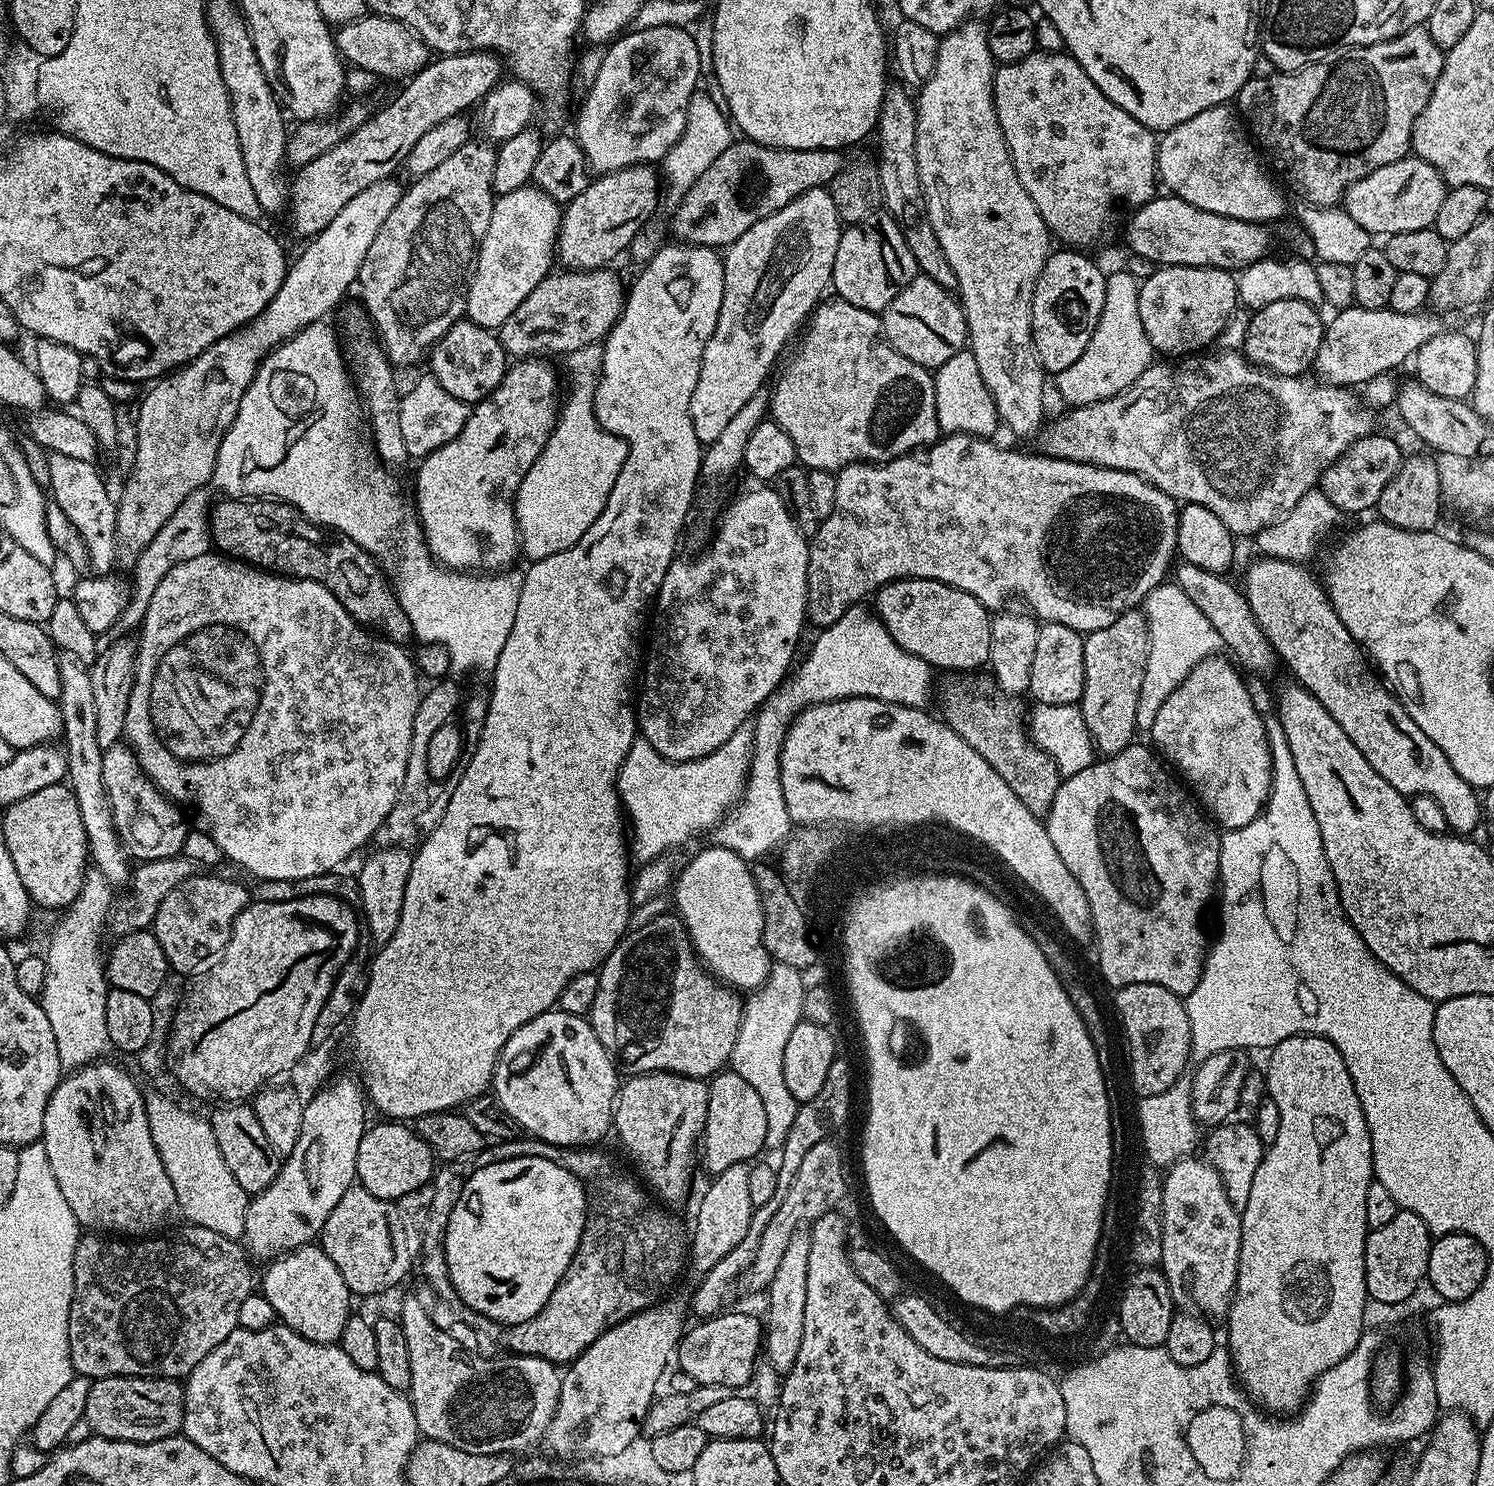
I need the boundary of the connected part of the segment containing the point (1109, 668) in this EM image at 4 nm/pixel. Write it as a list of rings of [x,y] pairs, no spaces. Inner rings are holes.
[[[1140,610],[1123,612],[1110,626],[1084,636],[1086,678],[1078,707],[1097,753],[1113,756],[1133,743],[1135,736],[1132,735],[1138,732],[1138,694],[1142,690],[1142,674],[1146,674],[1149,650],[1148,623]]]

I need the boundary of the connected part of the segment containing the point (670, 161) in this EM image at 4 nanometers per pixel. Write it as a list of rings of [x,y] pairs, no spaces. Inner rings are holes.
[[[716,86],[712,88],[712,96],[704,90],[698,90],[690,98],[688,109],[686,109],[686,126],[678,138],[678,142],[664,155],[662,161],[662,184],[666,189],[666,200],[669,205],[679,204],[680,199],[706,174],[711,164],[718,159],[718,154],[726,150],[726,146],[734,143],[733,125],[722,107],[721,101],[724,99],[722,90]]]

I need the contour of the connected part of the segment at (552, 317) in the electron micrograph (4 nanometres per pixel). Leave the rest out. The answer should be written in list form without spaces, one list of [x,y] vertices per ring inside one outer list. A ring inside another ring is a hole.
[[[608,266],[591,270],[560,270],[560,273],[557,271],[542,278],[542,282],[526,294],[526,302],[522,302],[522,306],[518,306],[518,310],[514,310],[514,314],[510,314],[510,318],[506,318],[504,325],[498,329],[500,345],[509,357],[548,358],[551,352],[571,354],[588,344],[603,341],[608,331],[616,325],[626,299],[626,284],[612,270]]]

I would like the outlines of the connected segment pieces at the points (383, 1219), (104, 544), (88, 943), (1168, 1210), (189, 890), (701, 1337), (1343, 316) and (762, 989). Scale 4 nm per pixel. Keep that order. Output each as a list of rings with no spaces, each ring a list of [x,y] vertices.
[[[359,1186],[346,1190],[338,1206],[330,1210],[318,1243],[330,1262],[338,1266],[338,1274],[342,1274],[349,1293],[357,1297],[376,1296],[394,1287],[411,1268],[413,1270],[414,1244],[408,1241],[408,1232],[400,1219],[402,1213],[393,1201],[378,1198]]]
[[[51,453],[48,457],[48,490],[51,499],[64,510],[70,522],[76,526],[84,540],[88,554],[91,575],[106,578],[118,562],[117,510],[115,499],[111,498],[96,464],[79,461],[65,455]]]
[[[92,866],[84,873],[84,885],[74,898],[74,902],[67,905],[64,917],[56,924],[52,937],[48,940],[48,952],[44,956],[46,966],[46,978],[44,989],[39,994],[39,1002],[46,1018],[50,1018],[50,1026],[54,1026],[54,1042],[58,1042],[58,1058],[60,1067],[64,1070],[75,1070],[84,1064],[99,1061],[107,1052],[110,1052],[112,1043],[106,1034],[106,998],[110,991],[108,977],[104,974],[105,961],[102,959],[102,948],[100,952],[100,931],[105,931],[110,920],[110,909],[114,904],[113,885],[109,884],[107,878]]]
[[[1185,1158],[1171,1165],[1163,1177],[1164,1188],[1164,1213],[1162,1214],[1162,1258],[1159,1267],[1162,1269],[1166,1279],[1168,1279],[1168,1289],[1172,1292],[1172,1299],[1177,1305],[1187,1306],[1200,1314],[1207,1314],[1209,1317],[1227,1317],[1228,1307],[1232,1305],[1232,1294],[1236,1291],[1236,1279],[1238,1278],[1238,1254],[1242,1246],[1242,1230],[1240,1229],[1240,1212],[1231,1205],[1227,1198],[1226,1190],[1223,1188],[1223,1180],[1219,1176],[1218,1170],[1214,1168],[1207,1159]]]
[[[194,874],[188,880],[183,880],[158,906],[158,914],[152,919],[151,927],[162,946],[162,954],[166,954],[169,969],[173,973],[181,972],[187,978],[195,978],[210,971],[220,961],[224,948],[230,942],[230,934],[238,914],[250,903],[250,892],[236,880],[223,880],[216,874]]]
[[[725,1310],[718,1316],[701,1319],[693,1328],[691,1325],[681,1336],[674,1356],[677,1361],[680,1359],[679,1371],[694,1378],[697,1384],[721,1384],[733,1390],[740,1390],[752,1377],[752,1370],[758,1363],[756,1355],[760,1356],[762,1352],[762,1324],[759,1319],[756,1321],[750,1313],[736,1311]]]
[[[1349,306],[1341,307],[1335,314],[1337,316],[1332,321],[1329,319],[1324,329],[1314,372],[1323,383],[1337,386],[1363,386],[1375,375],[1391,373],[1399,364],[1407,360],[1409,363],[1422,345],[1446,328],[1446,324],[1440,321],[1443,319],[1428,310],[1398,314],[1388,307],[1366,310]]]
[[[773,963],[764,983],[749,995],[752,996],[749,1000],[743,1001],[738,1034],[734,1038],[732,1047],[731,1071],[742,1074],[742,1078],[746,1078],[746,1082],[750,1082],[750,1086],[758,1093],[758,1098],[762,1098],[762,1106],[766,1109],[766,1145],[772,1150],[780,1149],[786,1142],[786,1134],[790,1134],[790,1126],[794,1123],[794,1114],[798,1114],[800,1109],[800,1104],[794,1098],[794,1094],[790,1094],[790,1090],[786,1087],[786,1078],[782,1074],[782,1057],[786,1055],[786,1041],[790,1038],[790,1033],[794,1031],[794,1026],[798,1026],[801,1020],[805,1019],[803,996],[806,981],[804,982],[804,976],[805,973],[794,966]]]

